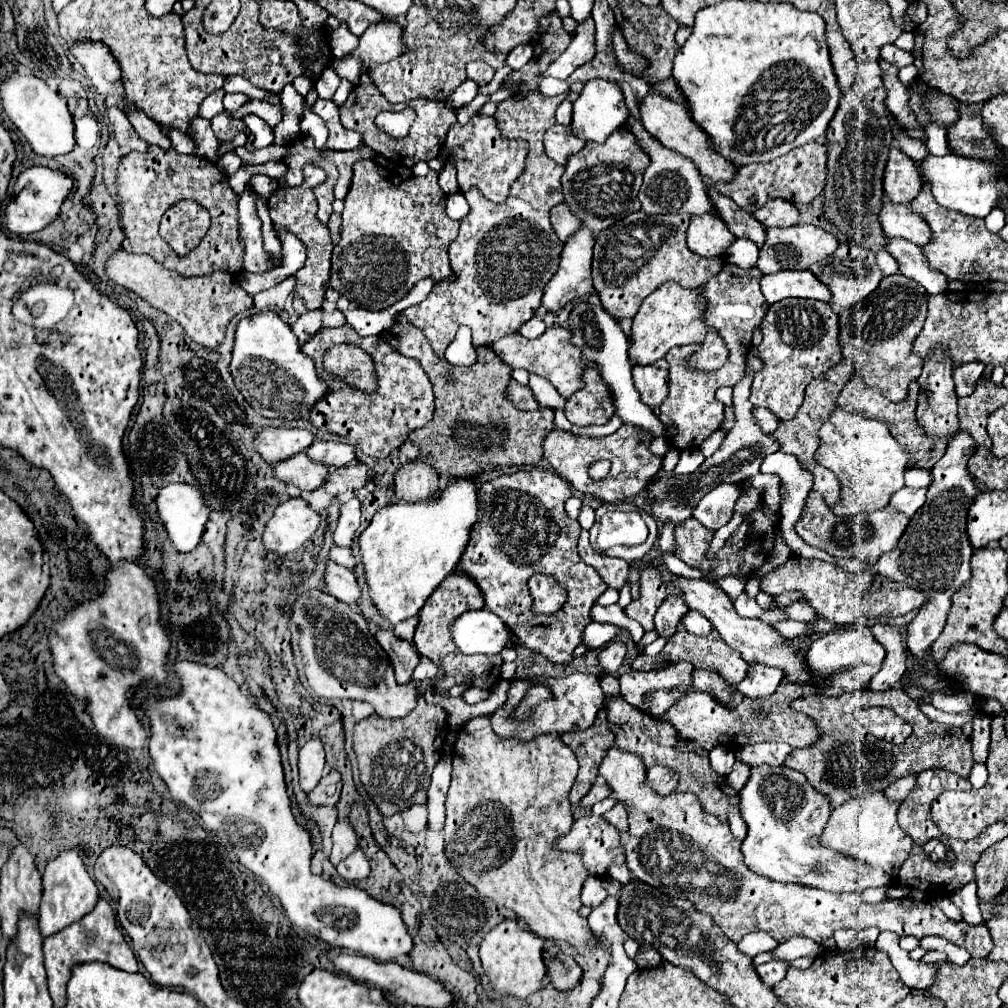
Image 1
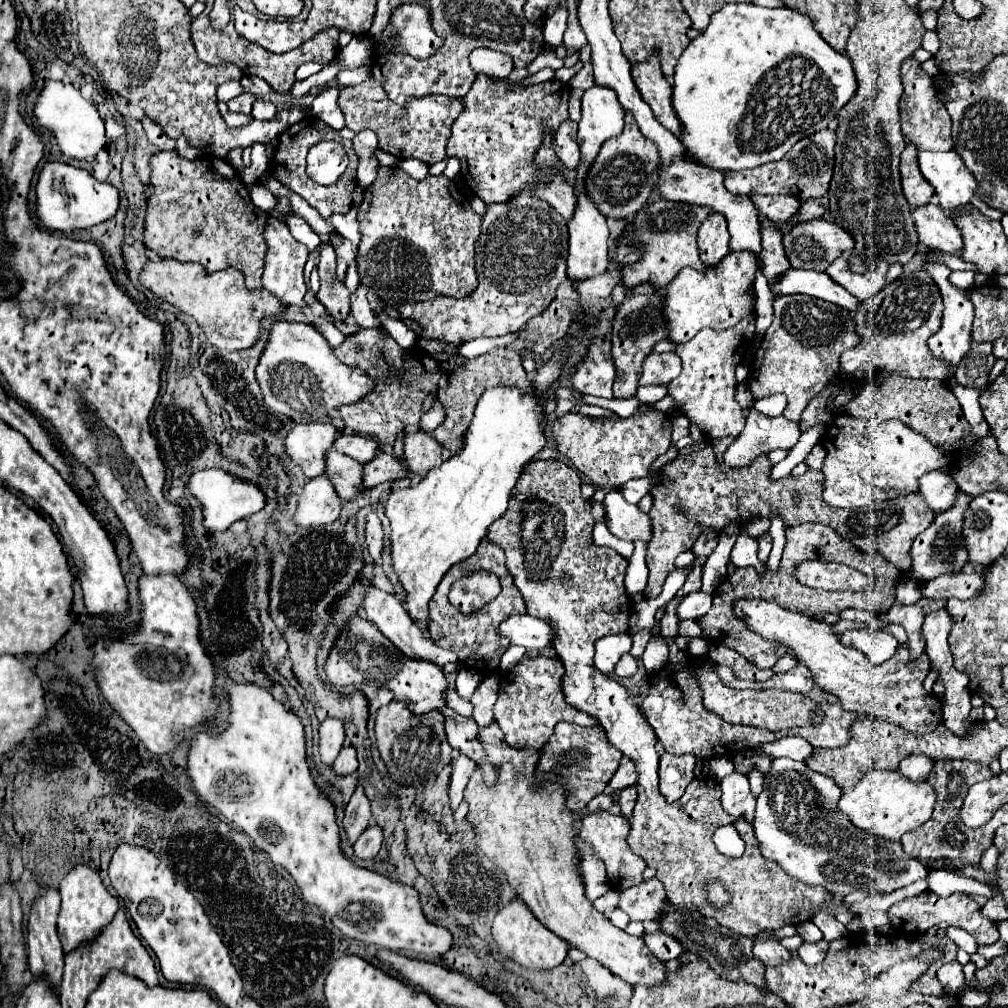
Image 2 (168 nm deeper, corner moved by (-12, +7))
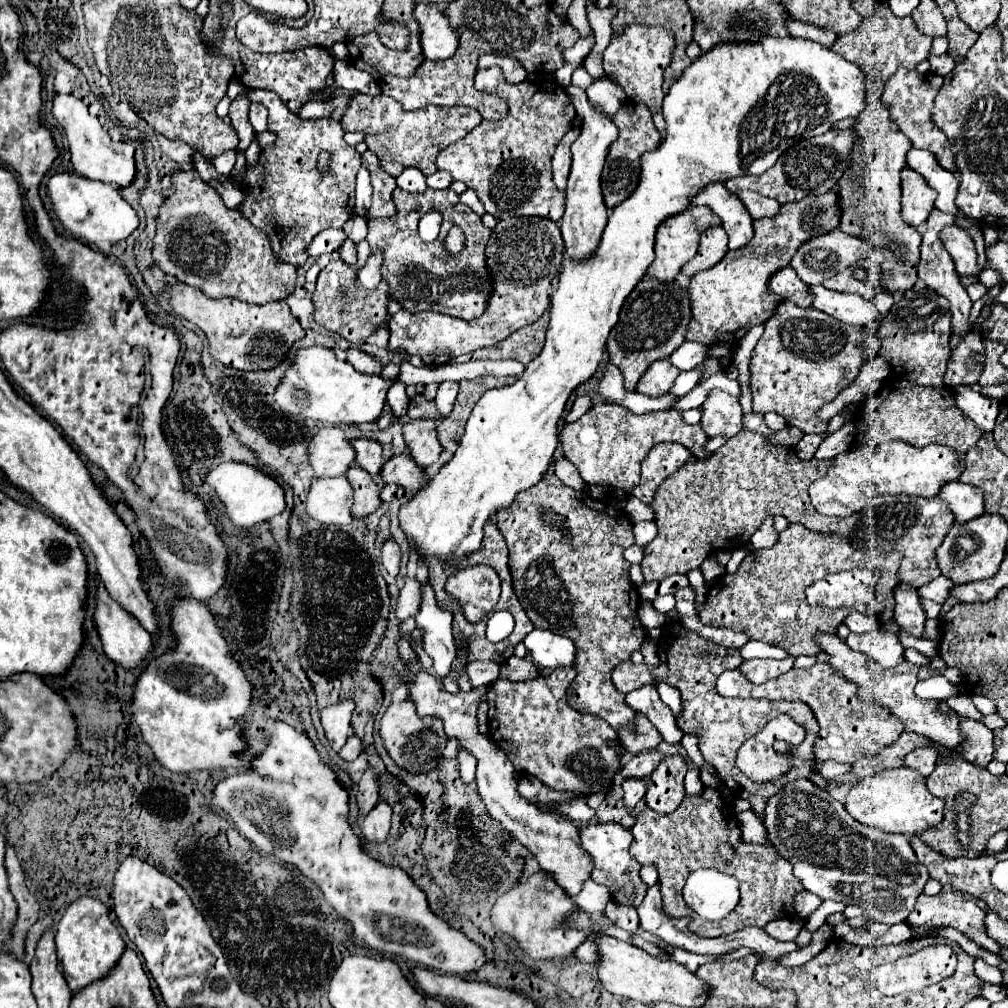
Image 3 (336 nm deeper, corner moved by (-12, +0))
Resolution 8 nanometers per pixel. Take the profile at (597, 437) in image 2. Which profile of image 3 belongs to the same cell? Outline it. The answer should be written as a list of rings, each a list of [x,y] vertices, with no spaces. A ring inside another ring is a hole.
[[[597,404],[591,412],[581,416],[577,422],[565,424],[561,432],[561,446],[565,458],[579,470],[587,484],[597,484],[607,496],[623,498],[639,484],[641,460],[659,442],[679,442],[695,458],[709,458],[705,450],[707,436],[699,424],[685,424],[681,410],[633,414],[619,404]]]

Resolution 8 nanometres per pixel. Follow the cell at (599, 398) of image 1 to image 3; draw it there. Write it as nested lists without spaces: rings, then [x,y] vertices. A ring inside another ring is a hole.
[[[679,274],[671,282],[659,282],[651,276],[645,276],[637,288],[627,296],[619,322],[611,330],[607,352],[613,366],[617,366],[625,378],[625,388],[635,390],[639,378],[649,368],[651,362],[669,358],[683,342],[685,332],[691,322],[691,300],[689,300],[689,280]]]

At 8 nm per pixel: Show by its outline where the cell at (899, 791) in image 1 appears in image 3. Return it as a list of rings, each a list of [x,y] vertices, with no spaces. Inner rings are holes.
[[[923,746],[923,748],[915,748],[913,752],[909,752],[909,756],[905,758],[905,766],[919,772],[921,776],[929,776],[935,770],[939,752],[933,746]]]

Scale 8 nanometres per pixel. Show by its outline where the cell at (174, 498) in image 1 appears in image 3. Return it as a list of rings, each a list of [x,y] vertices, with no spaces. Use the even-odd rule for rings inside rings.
[[[225,462],[217,468],[213,468],[205,482],[213,486],[213,490],[217,492],[217,496],[225,504],[227,514],[231,516],[235,526],[249,528],[249,526],[255,526],[259,522],[267,522],[285,510],[285,492],[277,484],[277,480],[271,478],[269,474],[265,474],[263,470],[257,470],[249,464]]]

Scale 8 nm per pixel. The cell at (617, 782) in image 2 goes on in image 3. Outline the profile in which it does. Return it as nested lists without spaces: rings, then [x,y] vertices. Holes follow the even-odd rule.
[[[657,750],[639,752],[621,768],[621,776],[623,778],[649,778],[649,774],[653,772],[653,768],[657,768],[657,764],[663,760],[663,756],[665,754],[661,754]]]

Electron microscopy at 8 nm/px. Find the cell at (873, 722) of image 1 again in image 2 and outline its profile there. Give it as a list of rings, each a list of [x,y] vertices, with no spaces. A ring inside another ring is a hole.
[[[739,599],[733,603],[733,613],[765,641],[785,645],[799,663],[807,665],[813,683],[827,693],[833,693],[847,711],[889,721],[913,735],[931,733],[943,719],[943,701],[923,689],[923,681],[931,669],[925,653],[915,663],[911,663],[909,651],[905,647],[899,647],[889,661],[873,665],[859,649],[841,645],[839,637],[827,623],[783,609],[777,603],[769,603],[763,599]]]

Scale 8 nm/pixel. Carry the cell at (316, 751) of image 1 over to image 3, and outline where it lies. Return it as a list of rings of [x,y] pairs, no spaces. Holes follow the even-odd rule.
[[[339,700],[337,704],[331,704],[327,708],[321,710],[321,724],[325,728],[327,740],[331,742],[331,748],[335,752],[339,752],[349,736],[349,722],[351,722],[351,714],[353,714],[353,700]]]

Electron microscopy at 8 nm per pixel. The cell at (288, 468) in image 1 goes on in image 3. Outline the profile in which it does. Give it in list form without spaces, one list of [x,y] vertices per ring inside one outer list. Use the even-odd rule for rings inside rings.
[[[353,466],[347,470],[347,478],[351,486],[355,488],[355,504],[353,504],[353,516],[365,518],[373,514],[381,506],[379,498],[379,482],[375,476],[369,476],[369,472]]]

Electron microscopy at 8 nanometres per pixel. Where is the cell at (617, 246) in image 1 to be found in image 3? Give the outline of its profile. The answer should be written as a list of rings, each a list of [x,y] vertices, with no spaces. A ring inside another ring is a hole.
[[[691,206],[689,210],[667,218],[659,230],[657,230],[657,240],[655,240],[655,260],[649,266],[647,274],[651,278],[657,280],[673,280],[685,262],[689,262],[695,254],[697,254],[697,246],[699,246],[699,236],[703,230],[707,230],[709,226],[717,226],[721,224],[721,218],[717,218],[709,208],[705,206]]]

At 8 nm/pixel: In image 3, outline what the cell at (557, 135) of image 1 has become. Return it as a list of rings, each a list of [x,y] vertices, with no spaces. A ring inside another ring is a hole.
[[[571,128],[559,142],[555,156],[553,156],[553,182],[561,192],[565,190],[565,182],[567,182],[569,168],[571,168],[571,150],[569,148],[571,148],[573,140],[577,140],[577,136],[579,136],[579,128]]]

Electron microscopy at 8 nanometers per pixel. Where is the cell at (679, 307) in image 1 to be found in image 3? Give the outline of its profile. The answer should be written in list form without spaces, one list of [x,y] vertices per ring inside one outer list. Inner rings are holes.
[[[833,190],[821,196],[805,196],[805,200],[783,204],[777,216],[753,220],[755,236],[745,248],[727,252],[719,264],[709,270],[701,270],[691,278],[689,292],[693,320],[689,324],[687,340],[707,346],[725,342],[725,338],[739,340],[755,324],[765,324],[781,302],[781,296],[773,296],[773,292],[767,290],[769,278],[789,266],[793,252],[797,252],[805,240],[839,228],[839,220],[841,208],[837,208],[837,192]]]

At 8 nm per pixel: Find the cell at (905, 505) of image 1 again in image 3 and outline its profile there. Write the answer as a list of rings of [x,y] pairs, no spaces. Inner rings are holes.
[[[949,482],[941,488],[939,498],[949,504],[949,508],[955,514],[955,520],[959,524],[965,524],[981,514],[985,514],[985,500],[983,492],[977,486],[969,486],[963,482]]]

